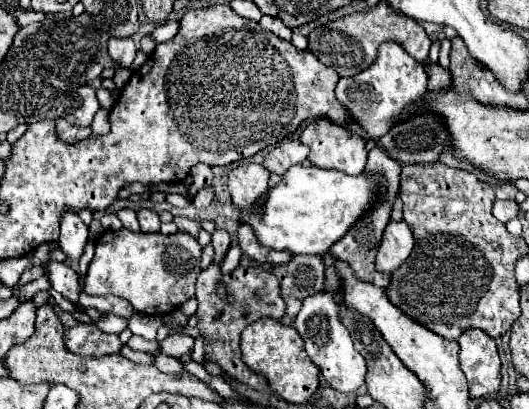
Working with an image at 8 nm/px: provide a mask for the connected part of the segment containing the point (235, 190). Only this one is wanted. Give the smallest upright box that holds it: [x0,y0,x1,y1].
[228,163,268,209]

